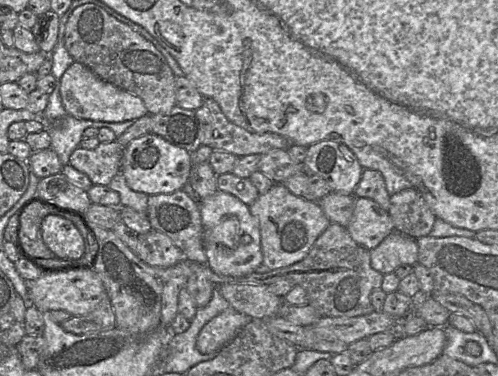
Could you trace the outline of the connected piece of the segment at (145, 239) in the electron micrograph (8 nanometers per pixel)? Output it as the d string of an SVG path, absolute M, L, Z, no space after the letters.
M153 229L138 235L136 255L151 266L164 268L186 259L168 236Z

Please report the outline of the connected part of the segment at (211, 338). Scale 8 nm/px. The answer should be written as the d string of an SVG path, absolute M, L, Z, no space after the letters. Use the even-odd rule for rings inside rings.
M230 307L202 327L196 340L197 349L203 354L219 352L237 336L248 320Z

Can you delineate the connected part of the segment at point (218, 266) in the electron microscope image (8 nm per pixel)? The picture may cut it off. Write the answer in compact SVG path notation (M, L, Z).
M217 190L213 195L200 200L200 215L203 247L211 270L218 275L231 277L243 277L256 272L262 265L263 254L259 226L249 206L237 197Z

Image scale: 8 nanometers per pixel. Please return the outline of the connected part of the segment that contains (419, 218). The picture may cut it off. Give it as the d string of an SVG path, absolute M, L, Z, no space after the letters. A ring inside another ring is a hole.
M414 188L391 195L388 213L394 230L414 239L429 235L436 219L421 193Z

